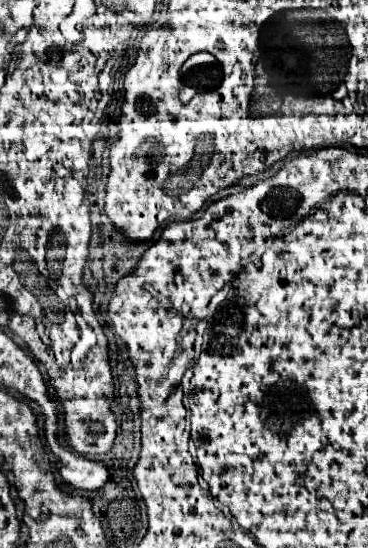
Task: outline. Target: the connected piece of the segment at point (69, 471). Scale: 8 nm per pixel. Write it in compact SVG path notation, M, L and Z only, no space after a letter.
M55 441L53 447L55 455L59 457L59 475L65 483L73 485L79 491L97 491L101 489L107 479L109 479L109 471L105 467L105 463L99 461L91 461L75 451L71 451L67 445Z

